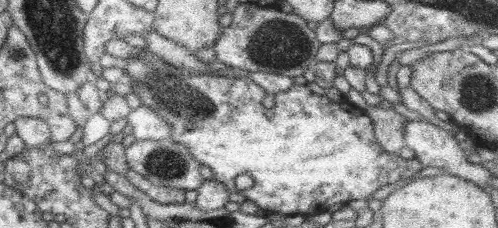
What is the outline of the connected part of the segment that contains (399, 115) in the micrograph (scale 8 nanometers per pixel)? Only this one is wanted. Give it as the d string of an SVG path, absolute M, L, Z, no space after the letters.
M367 105L363 110L374 125L374 135L381 148L388 153L399 154L405 146L402 136L402 129L408 120L405 112L396 106L382 108Z

